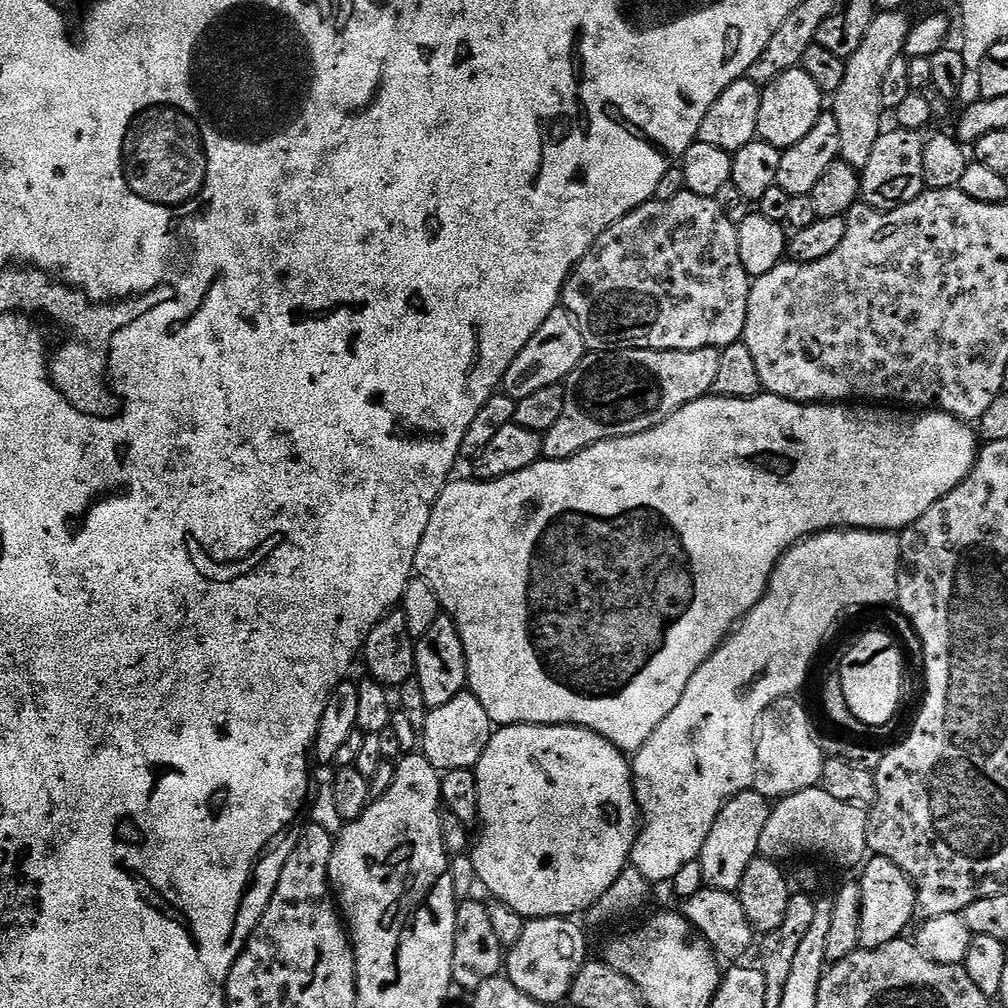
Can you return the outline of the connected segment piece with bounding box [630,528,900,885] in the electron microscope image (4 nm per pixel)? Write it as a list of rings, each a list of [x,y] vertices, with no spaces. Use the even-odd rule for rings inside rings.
[[[850,528],[847,530],[833,530],[830,532],[819,532],[817,536],[809,536],[806,540],[801,540],[799,544],[790,549],[785,556],[776,564],[772,571],[772,577],[768,579],[768,588],[764,592],[764,597],[760,599],[754,607],[748,611],[748,615],[736,625],[734,631],[728,639],[716,649],[716,653],[690,678],[686,690],[682,690],[682,698],[678,698],[678,706],[662,718],[658,730],[646,738],[646,742],[631,757],[632,766],[632,790],[636,795],[636,806],[638,809],[638,831],[636,841],[632,847],[631,867],[636,868],[642,878],[653,885],[663,882],[671,882],[682,866],[686,863],[699,861],[700,851],[718,818],[718,814],[724,809],[724,803],[732,800],[739,792],[746,792],[752,788],[754,782],[754,766],[756,765],[756,723],[758,718],[774,703],[775,700],[786,700],[797,695],[796,691],[808,680],[808,667],[812,664],[812,659],[816,656],[816,651],[824,644],[824,639],[828,636],[828,631],[832,628],[832,623],[839,618],[843,612],[848,612],[851,608],[868,608],[871,604],[892,604],[896,598],[896,587],[900,577],[900,537],[895,532],[867,532],[864,528]]]

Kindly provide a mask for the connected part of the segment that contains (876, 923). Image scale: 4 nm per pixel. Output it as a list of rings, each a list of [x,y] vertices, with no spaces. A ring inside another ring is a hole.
[[[875,856],[863,865],[864,873],[858,877],[862,892],[862,908],[860,910],[860,942],[861,949],[886,946],[886,942],[894,942],[905,935],[912,915],[917,915],[916,891],[912,883],[892,862]]]

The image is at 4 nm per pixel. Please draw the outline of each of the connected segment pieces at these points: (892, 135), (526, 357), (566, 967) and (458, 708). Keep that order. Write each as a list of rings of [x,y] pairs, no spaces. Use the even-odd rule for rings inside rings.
[[[899,126],[893,129],[893,132],[881,131],[878,142],[874,142],[874,151],[870,153],[870,162],[866,162],[860,178],[863,203],[877,208],[879,212],[889,212],[906,202],[914,202],[914,198],[926,190],[922,174],[925,137],[920,132],[911,132]]]
[[[558,306],[550,314],[550,318],[546,318],[546,322],[538,326],[534,338],[530,338],[530,342],[522,346],[510,370],[506,370],[502,385],[503,395],[517,401],[534,394],[537,390],[542,390],[545,386],[563,384],[578,366],[578,362],[582,362],[584,355],[586,355],[584,339],[578,330],[576,320],[568,313],[567,308]]]
[[[538,916],[529,919],[522,938],[506,952],[506,975],[526,998],[534,998],[541,1006],[568,1000],[574,978],[589,959],[588,940],[575,919],[567,916]]]
[[[465,690],[450,698],[446,706],[438,706],[427,713],[422,729],[422,754],[441,774],[463,768],[475,769],[493,731],[494,725],[486,714],[486,706],[478,702],[471,690]]]

